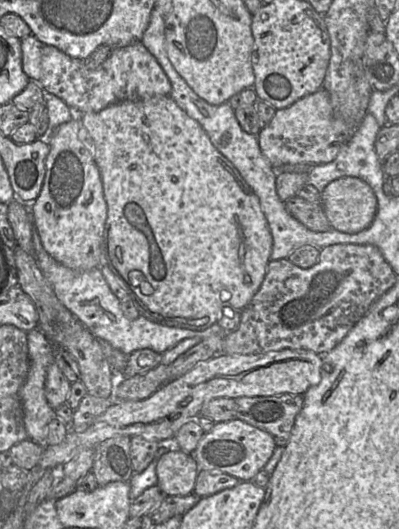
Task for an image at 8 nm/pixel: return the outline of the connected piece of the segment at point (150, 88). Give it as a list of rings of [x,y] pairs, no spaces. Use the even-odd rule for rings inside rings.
[[[33,34],[21,39],[22,68],[30,80],[38,83],[45,93],[51,93],[63,100],[75,114],[99,112],[122,101],[149,100],[157,96],[170,96],[171,83],[156,58],[141,41],[126,47],[113,49],[97,69],[88,69],[83,60],[74,59],[54,46],[39,41]]]

